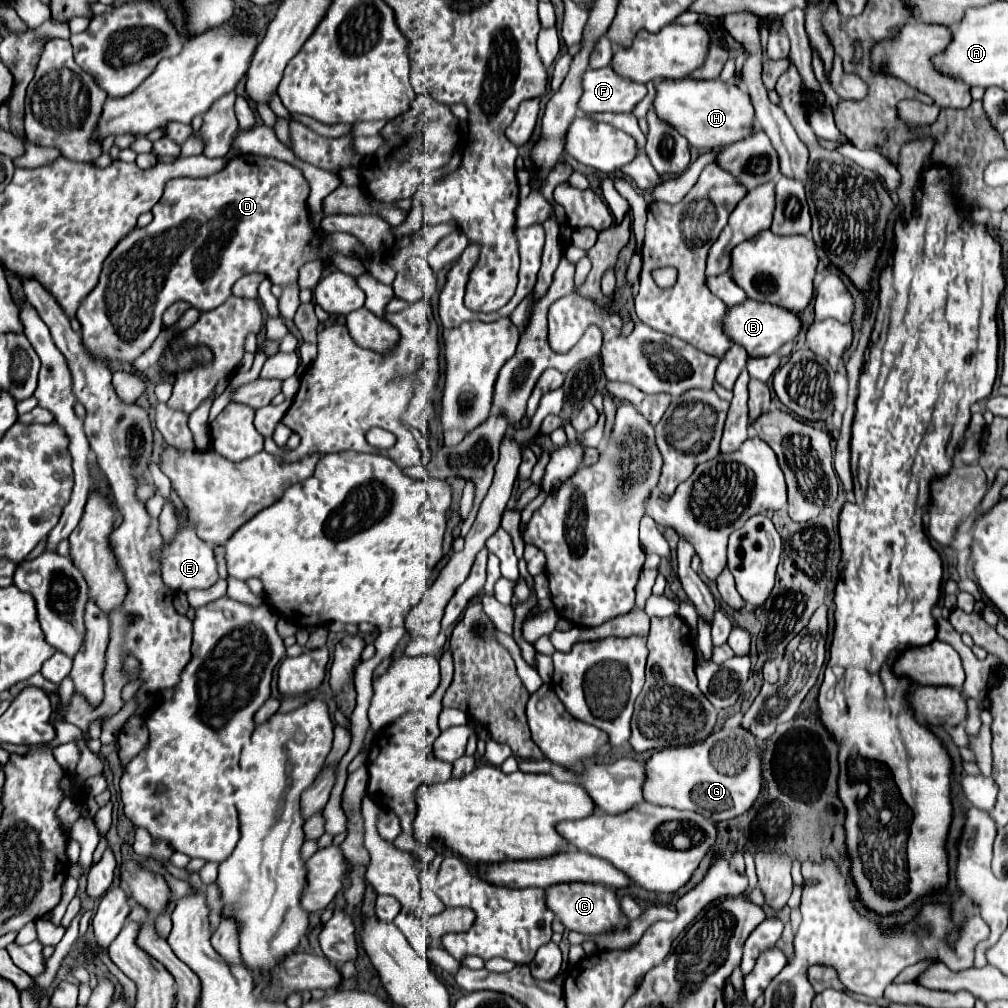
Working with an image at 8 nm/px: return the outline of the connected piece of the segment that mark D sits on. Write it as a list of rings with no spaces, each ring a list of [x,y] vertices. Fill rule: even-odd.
[[[237,155],[233,159],[227,161],[227,165],[217,173],[217,175],[209,175],[205,179],[189,179],[189,177],[179,177],[179,179],[171,179],[167,185],[165,185],[165,191],[163,191],[163,197],[155,203],[153,207],[153,221],[143,227],[143,229],[133,229],[113,251],[111,255],[105,259],[103,263],[103,271],[101,271],[101,277],[99,277],[99,285],[85,297],[85,301],[81,303],[81,309],[77,311],[77,319],[81,323],[81,335],[83,335],[83,345],[85,349],[99,357],[99,359],[123,359],[123,361],[133,361],[137,359],[161,333],[161,315],[163,311],[173,303],[173,301],[189,301],[195,309],[201,309],[201,311],[209,311],[209,309],[215,309],[219,307],[229,295],[231,295],[231,287],[233,283],[247,275],[247,273],[261,273],[265,275],[273,285],[281,285],[283,287],[283,295],[281,295],[281,303],[279,303],[279,311],[285,319],[293,319],[297,307],[299,307],[299,285],[297,285],[297,275],[299,275],[299,269],[307,263],[307,261],[317,261],[321,257],[331,257],[333,253],[341,253],[345,257],[355,257],[359,259],[367,273],[371,273],[377,281],[385,283],[385,285],[391,285],[393,279],[395,279],[395,271],[385,265],[379,257],[373,257],[373,255],[365,255],[365,251],[361,251],[361,245],[357,243],[357,239],[353,239],[353,235],[327,235],[323,237],[317,229],[311,227],[311,213],[307,209],[307,195],[309,195],[309,183],[307,179],[303,177],[301,169],[293,167],[291,163],[285,163],[285,161],[279,161],[279,159],[273,159],[273,157],[263,157],[263,155]]]

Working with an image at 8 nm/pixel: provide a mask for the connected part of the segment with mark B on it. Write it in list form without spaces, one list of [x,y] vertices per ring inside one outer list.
[[[747,299],[745,303],[739,303],[737,307],[727,309],[727,313],[723,317],[723,327],[725,327],[725,333],[729,333],[729,339],[733,339],[733,343],[741,345],[749,353],[749,357],[765,357],[765,355],[777,353],[777,349],[783,343],[793,341],[801,329],[801,321],[795,313],[791,313],[783,307]]]

